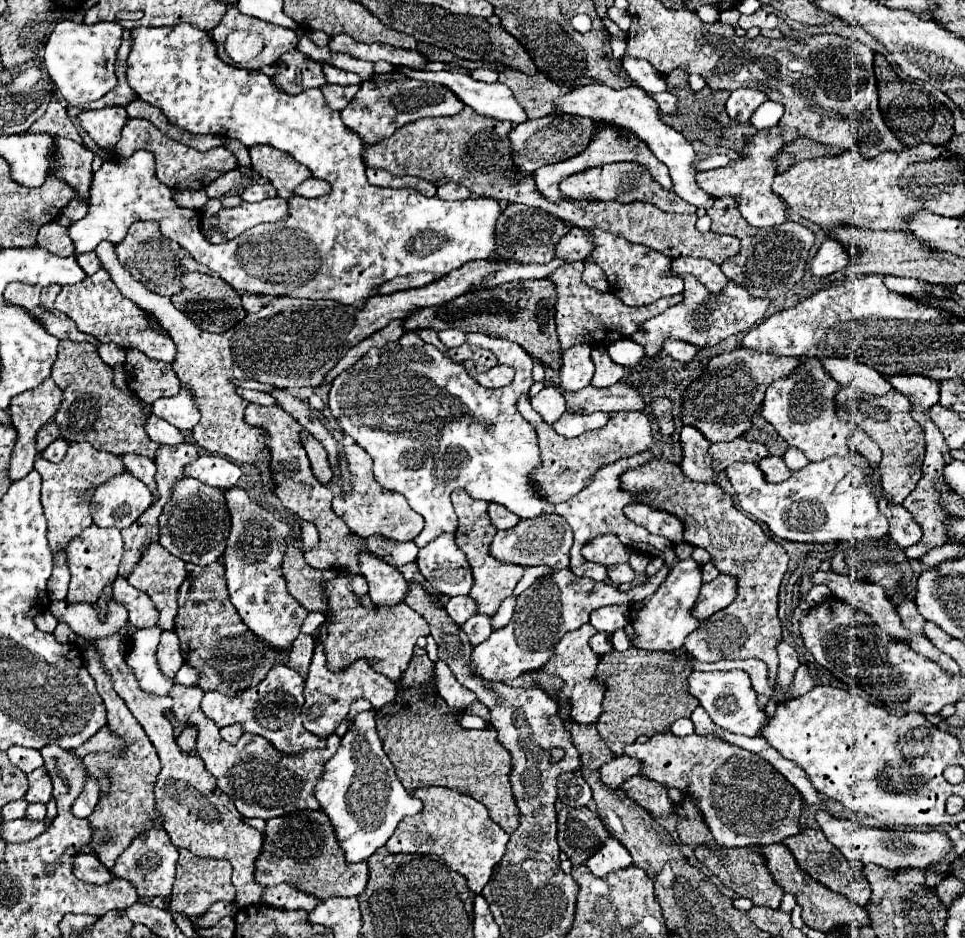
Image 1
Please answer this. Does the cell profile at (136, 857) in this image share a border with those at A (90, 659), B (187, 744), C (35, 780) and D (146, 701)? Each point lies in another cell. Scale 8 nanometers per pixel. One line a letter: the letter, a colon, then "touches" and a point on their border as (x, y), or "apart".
A: touches (133, 840)
B: apart
C: apart
D: touches (170, 838)

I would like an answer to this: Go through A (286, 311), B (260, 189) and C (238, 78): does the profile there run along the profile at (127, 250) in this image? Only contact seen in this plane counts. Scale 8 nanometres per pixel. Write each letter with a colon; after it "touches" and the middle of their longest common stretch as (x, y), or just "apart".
A: touches (134, 277)
B: apart
C: touches (158, 230)

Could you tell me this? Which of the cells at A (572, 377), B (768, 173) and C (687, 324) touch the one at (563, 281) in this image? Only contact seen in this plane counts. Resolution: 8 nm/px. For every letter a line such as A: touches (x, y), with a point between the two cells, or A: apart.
A: touches (578, 344)
B: apart
C: touches (658, 314)

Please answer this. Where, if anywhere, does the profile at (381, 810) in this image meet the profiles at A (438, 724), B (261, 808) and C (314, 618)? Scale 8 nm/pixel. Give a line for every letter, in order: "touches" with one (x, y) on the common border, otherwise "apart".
A: touches (388, 756)
B: touches (314, 789)
C: apart

